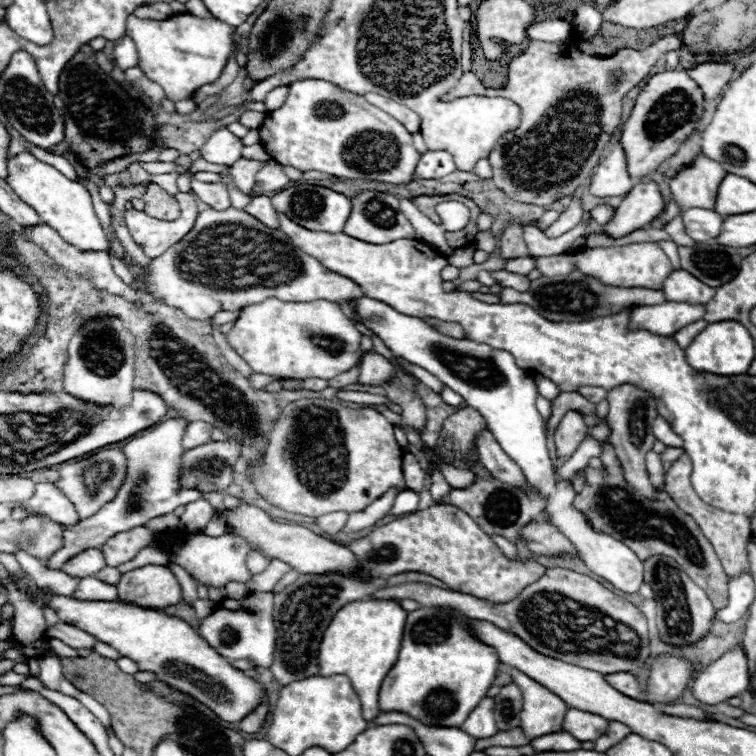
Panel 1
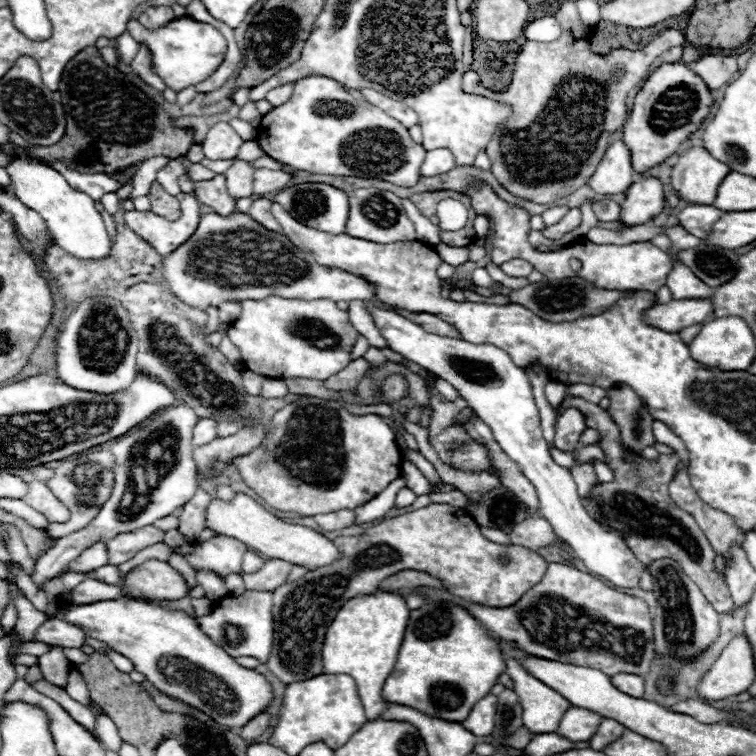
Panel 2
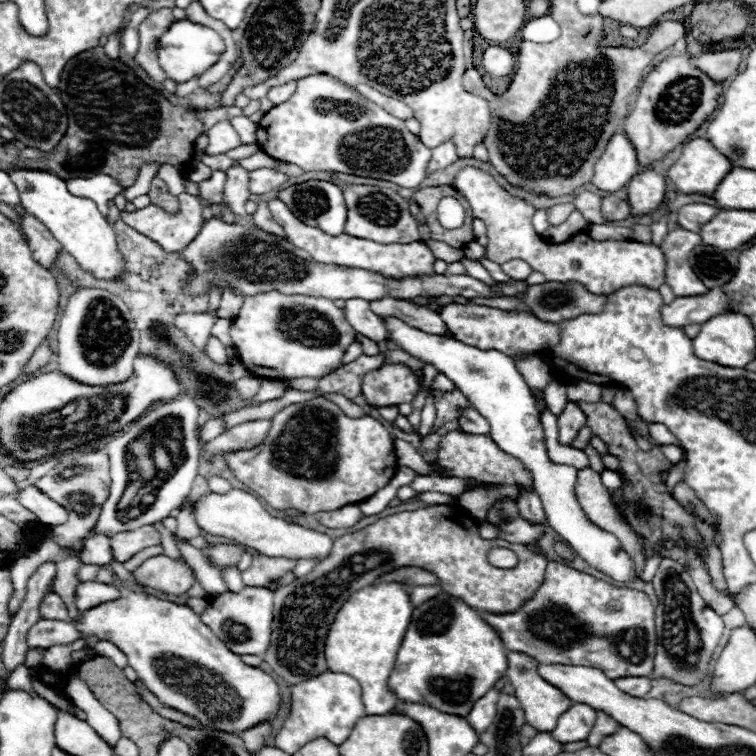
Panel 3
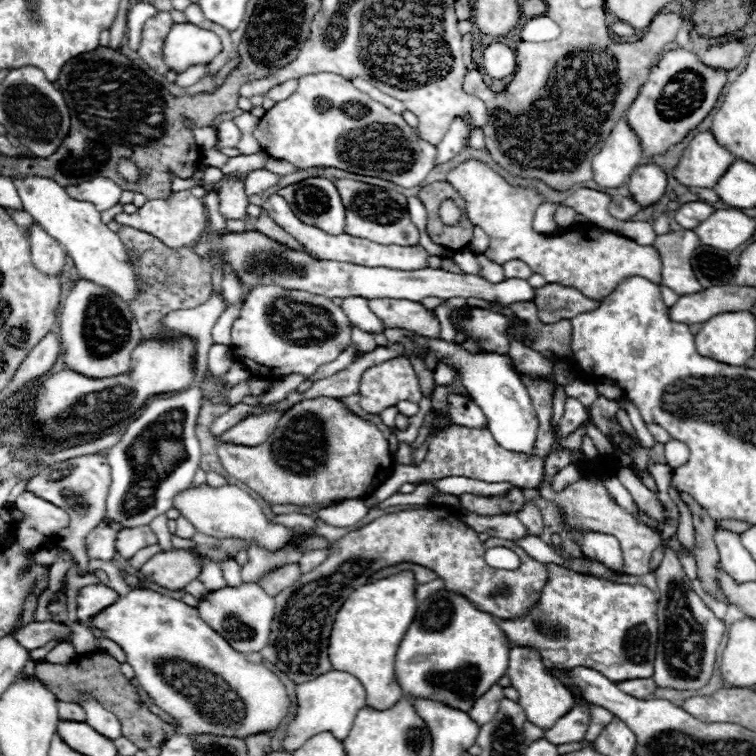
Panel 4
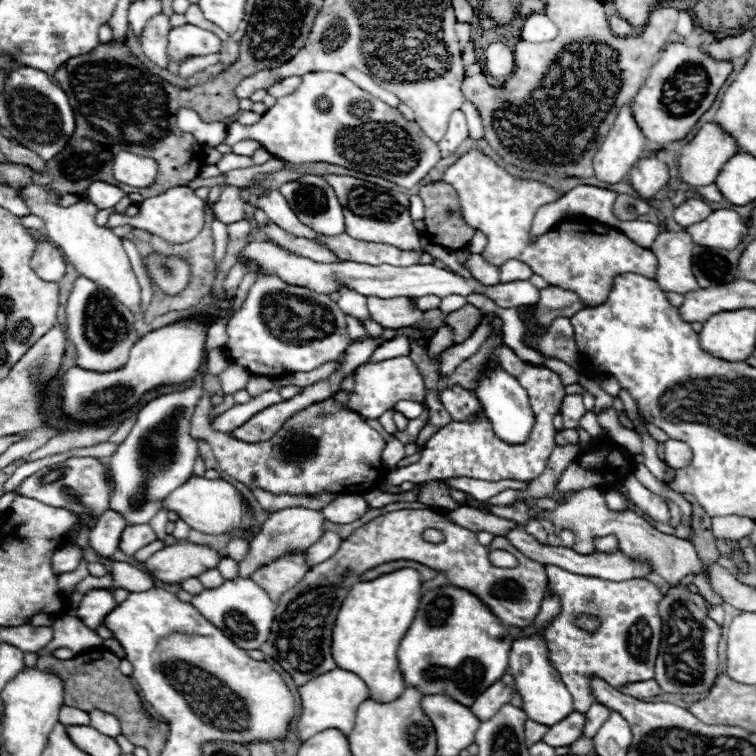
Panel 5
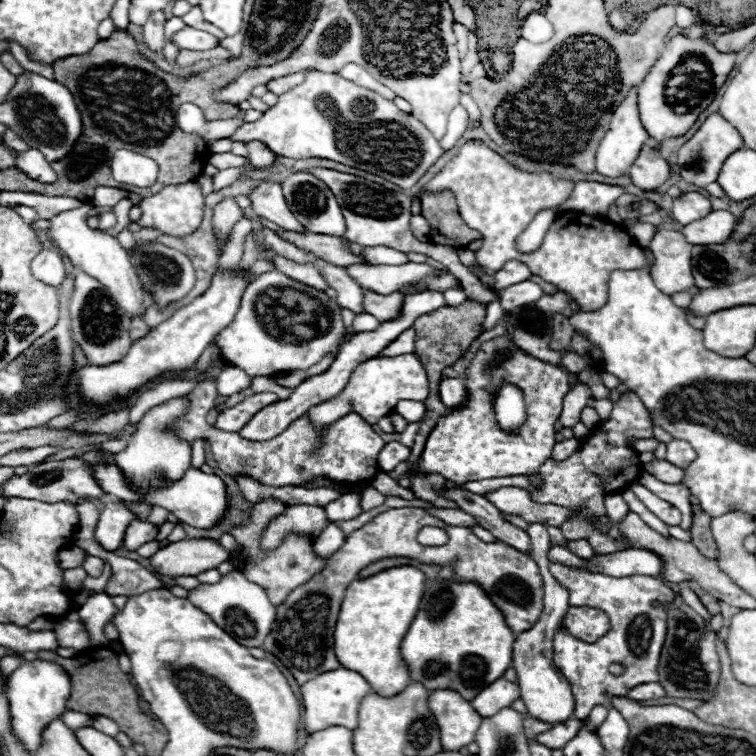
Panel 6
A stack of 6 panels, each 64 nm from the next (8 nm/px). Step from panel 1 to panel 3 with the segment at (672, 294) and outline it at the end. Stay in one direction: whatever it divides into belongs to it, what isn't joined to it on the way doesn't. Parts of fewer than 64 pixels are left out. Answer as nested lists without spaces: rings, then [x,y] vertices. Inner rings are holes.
[[[682,228],[668,232],[660,244],[666,258],[666,284],[676,296],[698,296],[708,292],[688,264],[688,252],[698,244],[702,244],[702,238]]]

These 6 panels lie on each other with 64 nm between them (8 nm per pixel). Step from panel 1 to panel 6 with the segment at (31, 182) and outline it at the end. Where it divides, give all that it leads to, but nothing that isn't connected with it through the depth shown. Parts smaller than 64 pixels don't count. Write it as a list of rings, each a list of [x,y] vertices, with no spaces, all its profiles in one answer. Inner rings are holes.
[[[84,204],[82,208],[70,210],[70,212],[62,212],[56,218],[50,220],[50,238],[54,240],[54,244],[60,248],[60,252],[64,256],[70,258],[70,262],[78,268],[84,270],[86,274],[94,276],[96,280],[100,280],[110,296],[114,296],[116,304],[120,304],[120,308],[124,308],[124,312],[128,312],[130,318],[136,316],[144,316],[144,292],[142,286],[138,282],[138,276],[130,264],[130,258],[126,254],[126,250],[120,246],[120,242],[108,234],[102,234],[100,230],[92,230],[86,224],[86,214],[92,210],[90,204]]]

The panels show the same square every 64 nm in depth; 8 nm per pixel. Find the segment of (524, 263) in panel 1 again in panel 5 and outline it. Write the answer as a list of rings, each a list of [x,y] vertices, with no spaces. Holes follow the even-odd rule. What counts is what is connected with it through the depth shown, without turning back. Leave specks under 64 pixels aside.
[[[508,260],[506,264],[502,264],[500,266],[500,282],[502,284],[506,284],[506,282],[510,282],[510,280],[528,280],[530,276],[532,276],[532,270],[526,266],[526,264],[522,264],[520,260]]]

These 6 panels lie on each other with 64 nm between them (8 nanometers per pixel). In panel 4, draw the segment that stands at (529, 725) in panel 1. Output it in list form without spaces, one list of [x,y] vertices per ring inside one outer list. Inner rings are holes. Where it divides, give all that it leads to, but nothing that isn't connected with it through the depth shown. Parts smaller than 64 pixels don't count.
[[[512,648],[506,676],[512,680],[512,686],[520,694],[520,706],[524,708],[526,718],[540,728],[552,728],[552,724],[556,724],[556,720],[560,720],[560,716],[564,716],[564,712],[570,712],[576,704],[572,692],[542,664],[540,652],[536,648]]]

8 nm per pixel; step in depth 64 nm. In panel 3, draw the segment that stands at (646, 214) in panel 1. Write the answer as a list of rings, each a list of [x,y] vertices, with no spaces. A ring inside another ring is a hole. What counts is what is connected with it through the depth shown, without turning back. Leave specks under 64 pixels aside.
[[[646,168],[640,174],[632,176],[626,190],[628,202],[632,206],[632,216],[640,216],[658,208],[658,204],[664,200],[666,180],[662,174],[654,172],[652,168]]]

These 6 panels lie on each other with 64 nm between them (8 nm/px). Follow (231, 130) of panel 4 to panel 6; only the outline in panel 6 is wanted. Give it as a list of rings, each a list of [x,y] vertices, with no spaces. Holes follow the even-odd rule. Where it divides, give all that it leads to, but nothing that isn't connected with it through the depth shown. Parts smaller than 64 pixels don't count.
[[[310,70],[302,84],[280,95],[278,104],[268,108],[268,112],[264,112],[260,120],[242,124],[232,134],[232,140],[262,140],[274,154],[288,158],[330,158],[346,166],[354,166],[372,172],[376,176],[382,176],[384,180],[404,190],[410,190],[444,152],[440,142],[430,134],[430,130],[412,114],[398,110],[394,102],[334,72],[318,72],[318,70]]]

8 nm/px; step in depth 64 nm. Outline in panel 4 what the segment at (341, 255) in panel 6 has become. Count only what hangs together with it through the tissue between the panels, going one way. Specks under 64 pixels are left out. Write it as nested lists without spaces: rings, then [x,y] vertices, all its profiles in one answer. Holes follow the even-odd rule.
[[[262,210],[262,216],[254,222],[254,226],[258,232],[264,232],[264,236],[272,236],[272,240],[280,240],[280,244],[288,244],[288,248],[296,248],[296,250],[306,252],[306,248],[300,246],[292,236],[288,236],[288,232],[284,232],[264,210]]]

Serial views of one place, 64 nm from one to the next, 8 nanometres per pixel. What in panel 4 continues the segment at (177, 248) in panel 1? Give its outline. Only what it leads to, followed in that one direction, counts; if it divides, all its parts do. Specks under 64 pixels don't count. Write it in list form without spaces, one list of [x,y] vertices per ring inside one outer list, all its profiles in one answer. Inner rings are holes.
[[[214,232],[208,236],[202,236],[202,242],[196,246],[198,254],[220,254],[228,270],[236,272],[238,278],[248,286],[254,288],[256,284],[278,284],[282,288],[290,290],[306,290],[312,294],[328,296],[328,298],[346,298],[346,296],[362,296],[366,300],[370,298],[396,298],[396,300],[412,300],[420,302],[422,298],[436,296],[436,298],[484,298],[490,302],[498,302],[502,306],[510,306],[514,302],[532,302],[534,300],[534,288],[528,284],[528,280],[512,278],[504,280],[500,284],[490,284],[474,274],[454,274],[440,268],[420,268],[420,270],[392,270],[392,268],[364,268],[358,264],[336,264],[330,260],[314,260],[304,252],[296,252],[286,248],[284,244],[274,242],[272,238],[260,234],[260,232],[242,232],[232,234],[226,232],[222,236],[216,236]]]

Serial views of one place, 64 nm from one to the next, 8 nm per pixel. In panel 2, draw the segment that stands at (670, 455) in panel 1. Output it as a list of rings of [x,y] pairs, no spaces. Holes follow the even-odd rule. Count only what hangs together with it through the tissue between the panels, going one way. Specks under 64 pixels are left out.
[[[566,396],[566,400],[562,402],[556,414],[562,414],[566,408],[572,408],[572,406],[586,416],[586,426],[598,430],[606,440],[612,438],[612,442],[608,442],[608,446],[602,444],[602,448],[606,452],[608,466],[612,468],[616,482],[598,484],[594,490],[602,500],[602,506],[610,524],[624,534],[626,544],[632,548],[632,552],[638,556],[642,564],[650,564],[650,560],[656,560],[656,558],[676,560],[684,568],[684,572],[694,580],[700,592],[704,592],[704,598],[716,608],[716,612],[720,614],[730,612],[734,608],[734,602],[730,598],[724,578],[720,578],[714,570],[714,550],[708,538],[704,536],[696,520],[688,512],[680,510],[668,494],[668,482],[680,458],[676,454],[674,456],[658,454],[658,460],[650,462],[634,452],[624,450],[624,446],[620,444],[620,428],[612,420],[610,412],[582,398]]]

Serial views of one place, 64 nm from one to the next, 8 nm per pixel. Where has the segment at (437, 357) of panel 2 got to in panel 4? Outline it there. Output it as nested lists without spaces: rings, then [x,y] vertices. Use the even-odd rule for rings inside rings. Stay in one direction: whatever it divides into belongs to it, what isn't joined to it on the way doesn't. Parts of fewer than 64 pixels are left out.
[[[416,338],[416,344],[422,352],[434,350],[438,358],[448,358],[456,372],[460,372],[464,386],[468,388],[468,396],[482,408],[488,428],[492,430],[494,440],[514,452],[530,452],[536,442],[538,418],[532,408],[532,400],[528,396],[526,386],[522,384],[520,376],[510,368],[510,358],[504,354],[468,354],[456,342],[444,342],[438,338]],[[566,466],[564,470],[560,470],[552,482],[554,490],[564,490],[566,486],[570,486],[572,482],[576,482],[580,478],[580,472],[576,466]],[[568,528],[570,536],[578,542],[580,550],[584,556],[594,558],[604,562],[608,568],[614,570],[622,570],[624,568],[624,560],[622,560],[622,552],[620,552],[620,544],[614,536],[610,534],[600,534],[600,532],[586,532],[586,534],[578,534],[576,530]]]

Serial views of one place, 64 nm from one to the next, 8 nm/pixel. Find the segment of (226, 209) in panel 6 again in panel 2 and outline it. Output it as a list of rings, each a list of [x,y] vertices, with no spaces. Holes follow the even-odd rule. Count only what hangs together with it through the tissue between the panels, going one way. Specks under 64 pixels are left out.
[[[234,160],[234,164],[224,172],[226,188],[232,200],[252,196],[252,174],[254,168],[244,160]]]

